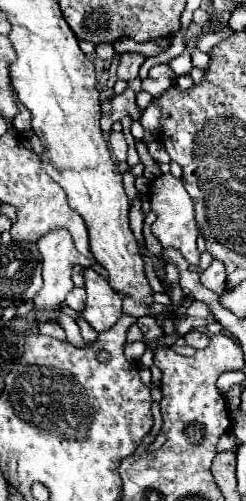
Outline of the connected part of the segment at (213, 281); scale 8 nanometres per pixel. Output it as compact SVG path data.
M214 261L206 271L202 271L202 285L212 289L214 293L222 295L226 291L226 275L224 275L224 265Z

